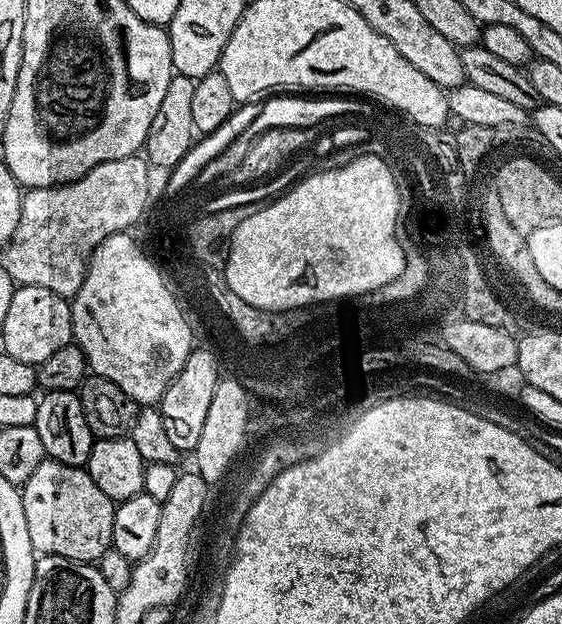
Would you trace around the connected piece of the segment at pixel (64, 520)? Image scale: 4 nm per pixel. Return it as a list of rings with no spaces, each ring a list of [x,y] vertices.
[[[46,458],[33,469],[33,477],[22,483],[21,494],[29,541],[39,555],[56,555],[94,564],[106,551],[112,550],[116,504],[97,489],[93,477],[89,477],[84,468]]]

